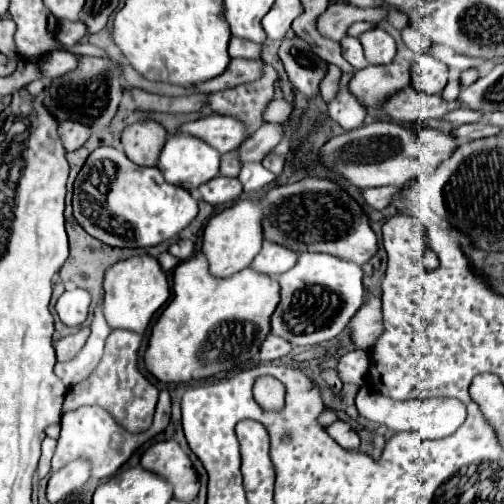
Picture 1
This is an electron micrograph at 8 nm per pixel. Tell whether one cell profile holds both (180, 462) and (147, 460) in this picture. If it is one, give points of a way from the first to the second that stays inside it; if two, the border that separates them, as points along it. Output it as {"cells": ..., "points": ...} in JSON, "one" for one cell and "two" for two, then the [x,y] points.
{"cells":"one","points":[[163,472]]}

